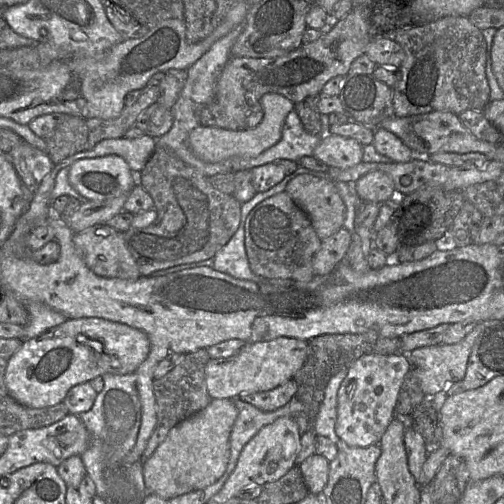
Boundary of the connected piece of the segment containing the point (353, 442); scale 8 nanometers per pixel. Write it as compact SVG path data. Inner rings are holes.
M367 353L348 368L338 390L335 425L335 432L343 445L361 448L379 445L383 434L395 418L401 385L410 370L411 363L406 354Z

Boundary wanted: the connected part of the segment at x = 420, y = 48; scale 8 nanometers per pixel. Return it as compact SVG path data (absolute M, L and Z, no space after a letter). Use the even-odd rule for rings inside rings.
M447 16L432 22L411 24L386 36L391 36L405 53L399 67L401 79L393 87L394 116L407 117L432 111L452 112L456 115L466 110L482 112L490 102L490 88L485 74L486 43L481 30L467 16Z

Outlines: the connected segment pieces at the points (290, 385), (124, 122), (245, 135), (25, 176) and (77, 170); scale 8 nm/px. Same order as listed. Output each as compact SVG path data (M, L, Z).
M290 379L268 391L242 394L239 399L261 411L271 412L290 402L295 398L296 392L296 383L293 379Z
M158 85L147 88L140 97L114 119L91 118L87 120L88 141L85 150L93 149L99 142L106 139L116 139L125 136L131 129L138 116L149 106L156 103L159 98Z
M269 93L261 99L264 117L259 125L248 130L228 130L219 127L199 125L189 134L189 147L201 160L217 163L231 157L255 157L275 145L282 136L282 129L287 115L295 104L286 97Z
M22 141L6 156L10 159L19 179L27 190L34 193L44 177L51 172L54 163L47 152Z
M118 155L87 158L74 162L69 167L69 182L81 196L91 201L102 201L129 194L135 186L134 172Z

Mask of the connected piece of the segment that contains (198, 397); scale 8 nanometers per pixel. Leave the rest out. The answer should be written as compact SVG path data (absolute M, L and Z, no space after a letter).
M205 348L187 353L172 370L153 380L157 423L140 461L144 462L154 453L175 425L201 411L211 402L212 399L205 384L205 366L209 360L210 357Z

